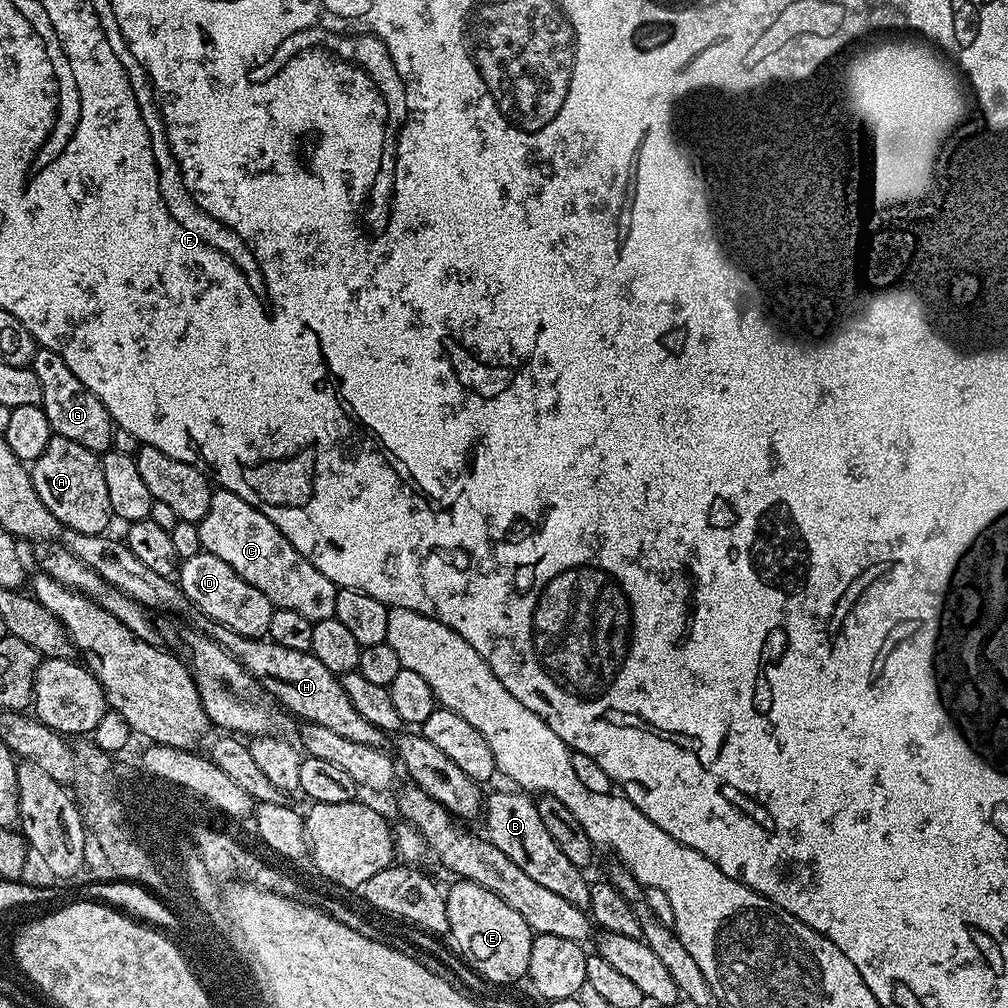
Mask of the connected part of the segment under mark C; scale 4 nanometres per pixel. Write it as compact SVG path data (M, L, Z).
M213 491L210 510L206 510L199 525L201 549L214 554L214 558L222 558L222 562L227 562L234 569L234 574L262 590L276 608L294 610L313 622L335 617L336 584L330 582L330 578L326 578L326 574L322 574L322 570L314 567L306 557L298 554L282 530L278 530L266 514L250 506L250 502L238 498L238 494L233 492Z

